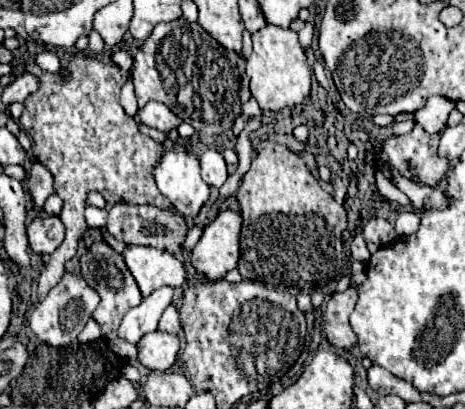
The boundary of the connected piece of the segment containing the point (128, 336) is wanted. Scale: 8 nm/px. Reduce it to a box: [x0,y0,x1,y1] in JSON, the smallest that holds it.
[118,288,172,344]

